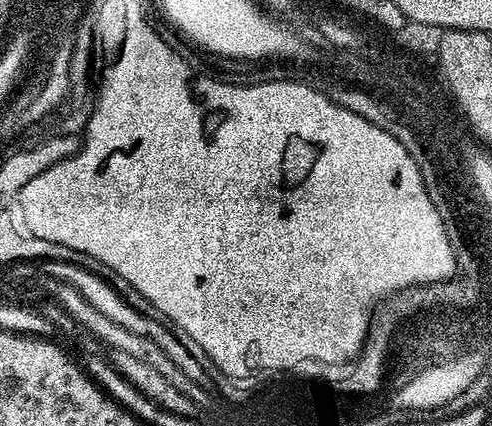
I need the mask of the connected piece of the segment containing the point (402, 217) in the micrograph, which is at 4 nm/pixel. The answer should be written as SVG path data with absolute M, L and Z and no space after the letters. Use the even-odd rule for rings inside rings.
M133 25L133 27L135 27L135 33L139 37L135 54L127 55L127 61L125 63L119 61L119 65L113 65L113 61L109 61L108 56L101 57L101 69L104 73L99 77L99 94L95 97L95 110L92 111L91 118L87 121L87 134L82 134L78 151L72 157L66 157L61 163L41 171L21 187L19 213L25 218L27 232L32 233L37 239L45 239L49 243L64 245L73 251L85 254L86 257L92 257L109 267L113 267L113 271L117 271L117 275L122 275L128 283L133 283L133 287L137 287L137 291L141 291L141 295L145 295L145 299L149 299L149 303L153 303L153 307L157 307L157 311L161 311L161 315L165 315L172 326L175 324L174 328L176 330L185 331L190 338L198 339L199 344L205 347L205 354L211 357L213 363L223 365L222 372L245 371L246 369L251 371L253 361L275 361L275 357L279 357L279 327L289 325L289 329L295 329L295 321L343 321L343 329L335 329L335 337L343 337L345 345L349 349L355 349L361 340L368 340L368 313L371 312L371 307L378 300L387 297L391 292L400 291L401 288L410 285L431 285L435 282L446 282L456 276L455 253L450 245L449 235L446 234L445 223L442 221L441 215L438 214L437 207L431 202L430 195L427 194L426 185L423 182L417 163L409 155L409 151L405 151L405 147L401 147L401 143L397 143L397 139L393 139L393 135L381 131L381 127L361 119L361 115L354 114L353 111L339 106L337 102L330 101L325 94L319 92L313 86L305 85L303 82L297 82L294 79L244 85L212 77L193 68L184 57L177 55L172 49L159 49L159 41L151 41L151 33L143 33L143 25ZM311 305L319 305L319 313L311 313Z

